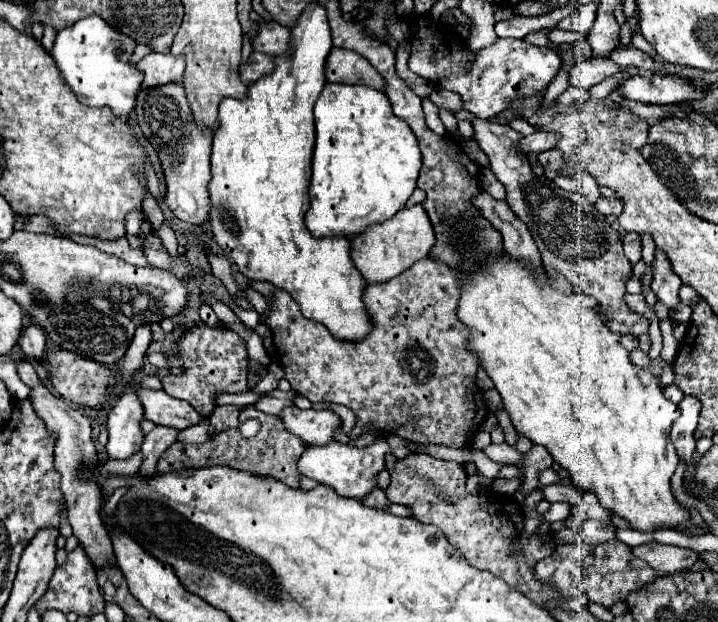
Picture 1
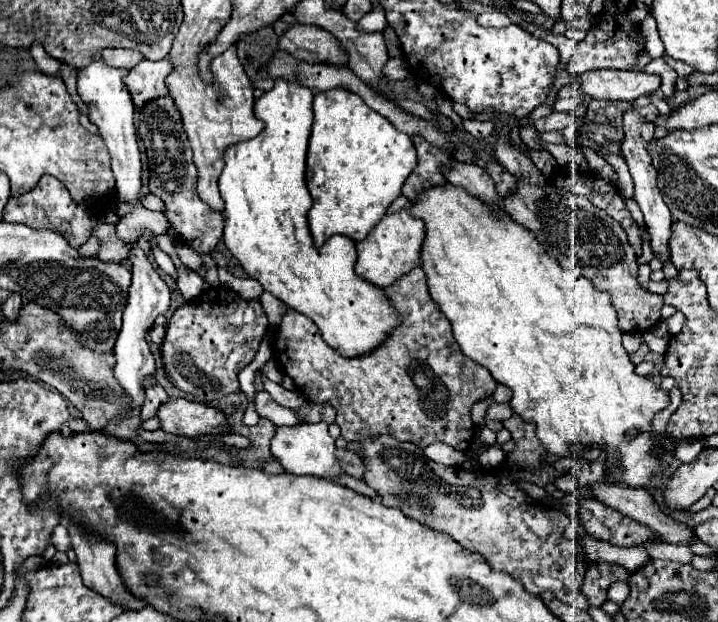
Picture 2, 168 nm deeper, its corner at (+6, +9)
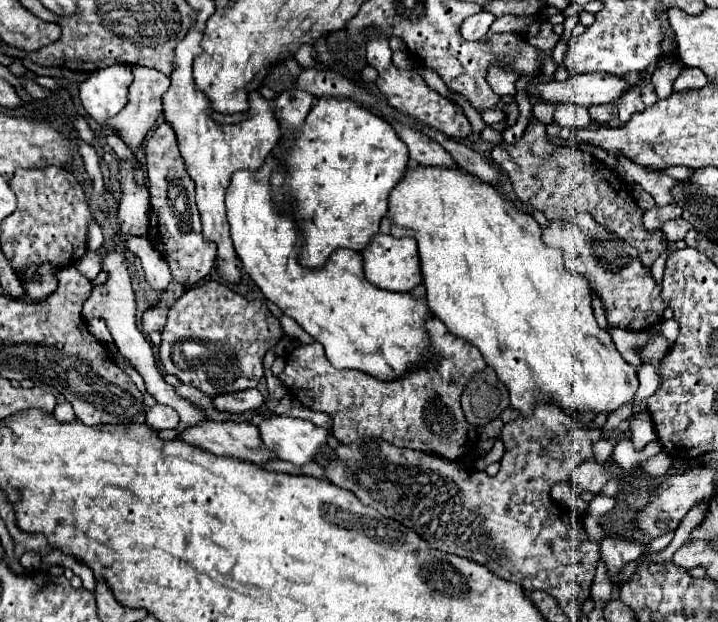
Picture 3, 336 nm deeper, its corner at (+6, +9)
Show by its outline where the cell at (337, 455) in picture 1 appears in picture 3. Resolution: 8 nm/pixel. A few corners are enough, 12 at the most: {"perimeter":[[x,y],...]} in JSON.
{"perimeter":[[293,417],[259,425],[267,449],[295,467],[311,463],[329,437]]}

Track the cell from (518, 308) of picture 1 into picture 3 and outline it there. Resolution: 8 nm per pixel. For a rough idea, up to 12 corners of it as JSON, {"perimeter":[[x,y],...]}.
{"perimeter":[[407,171],[427,305],[531,415],[639,381],[593,287],[467,171]]}

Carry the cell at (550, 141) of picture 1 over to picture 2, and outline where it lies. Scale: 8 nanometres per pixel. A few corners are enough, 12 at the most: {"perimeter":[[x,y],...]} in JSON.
{"perimeter":[[551,111],[535,121],[537,131],[563,131],[575,117]]}

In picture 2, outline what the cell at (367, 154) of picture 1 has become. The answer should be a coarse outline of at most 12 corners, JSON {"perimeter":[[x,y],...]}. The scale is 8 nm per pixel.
{"perimeter":[[343,89],[307,149],[315,247],[383,219],[413,141]]}

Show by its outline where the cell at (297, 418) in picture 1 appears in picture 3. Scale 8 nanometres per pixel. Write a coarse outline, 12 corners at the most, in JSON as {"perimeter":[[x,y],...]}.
{"perimeter":[[257,389],[219,395],[213,405],[229,413],[259,409],[265,399]]}

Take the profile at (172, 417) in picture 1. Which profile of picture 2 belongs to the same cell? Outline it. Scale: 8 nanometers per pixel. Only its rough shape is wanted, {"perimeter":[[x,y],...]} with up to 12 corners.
{"perimeter":[[169,399],[157,415],[173,435],[231,433],[223,411]]}

